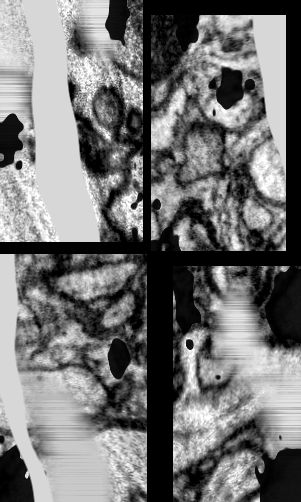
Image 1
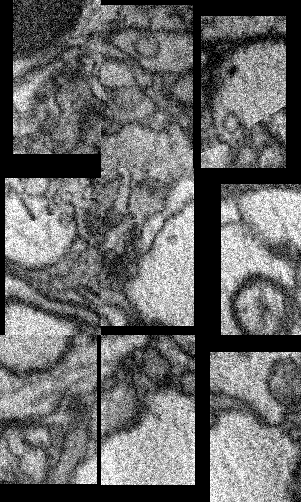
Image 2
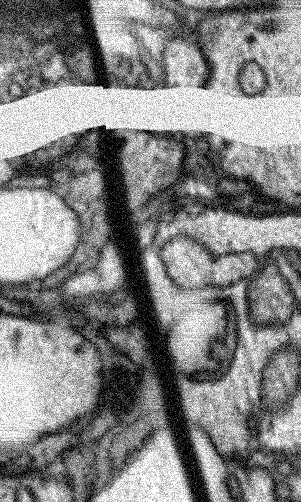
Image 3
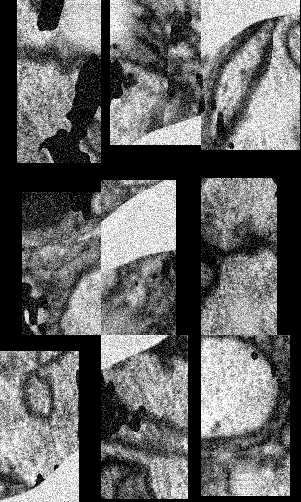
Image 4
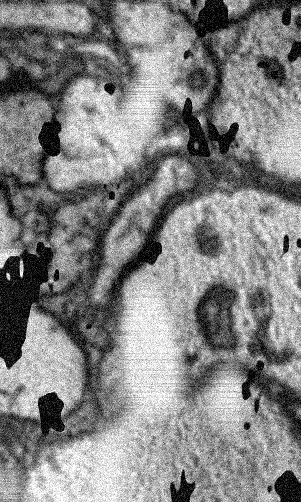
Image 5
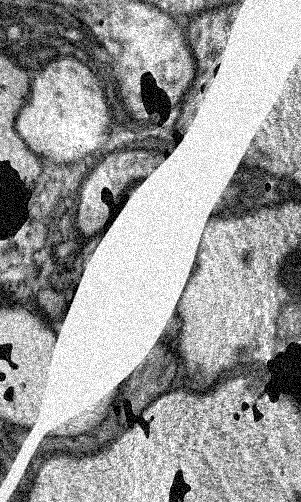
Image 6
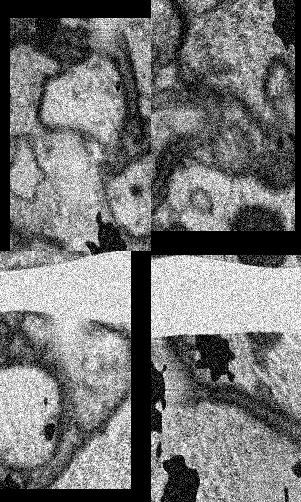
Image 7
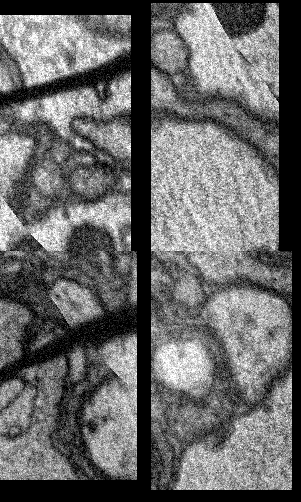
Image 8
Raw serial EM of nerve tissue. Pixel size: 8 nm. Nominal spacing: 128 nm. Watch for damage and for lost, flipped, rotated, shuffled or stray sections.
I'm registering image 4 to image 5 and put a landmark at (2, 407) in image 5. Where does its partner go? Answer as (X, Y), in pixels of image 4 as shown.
(207, 439)

